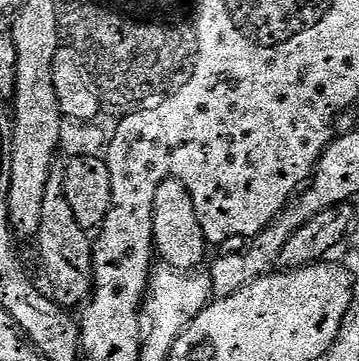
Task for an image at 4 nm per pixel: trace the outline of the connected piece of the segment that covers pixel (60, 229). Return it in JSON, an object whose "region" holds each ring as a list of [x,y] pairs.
{"region":[[[54,170],[46,182],[46,195],[42,198],[42,226],[34,237],[34,244],[40,247],[40,260],[44,263],[44,276],[48,279],[50,295],[61,308],[73,310],[91,297],[94,287],[92,279],[92,250],[94,240],[89,233],[78,226],[70,202],[66,202],[64,173]]]}

